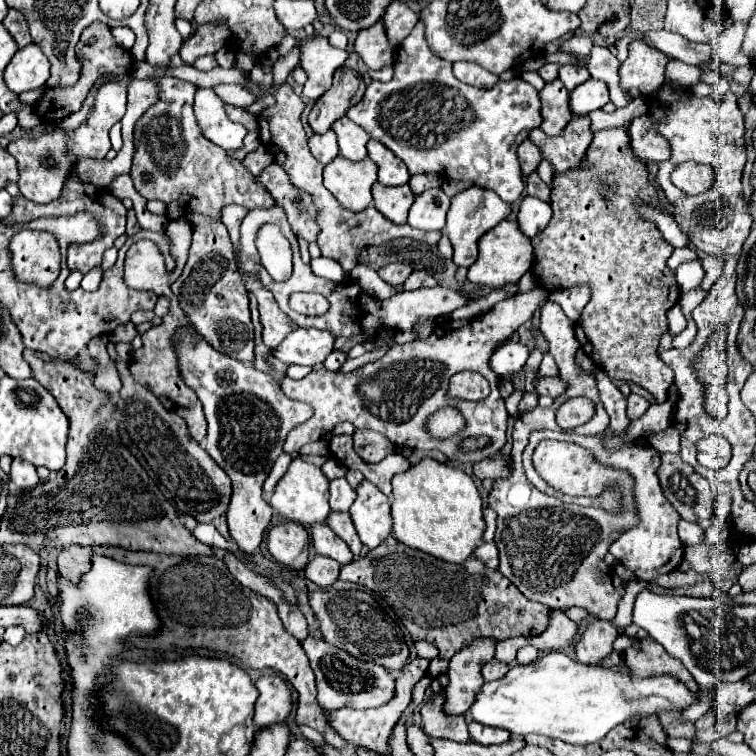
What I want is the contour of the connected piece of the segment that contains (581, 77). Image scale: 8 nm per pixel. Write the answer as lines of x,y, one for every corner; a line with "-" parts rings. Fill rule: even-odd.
572,63
560,67
560,81
564,83
564,87
568,91
572,91
580,83
584,83
588,77
590,77
590,73
588,73
586,67
578,67
578,65
572,65

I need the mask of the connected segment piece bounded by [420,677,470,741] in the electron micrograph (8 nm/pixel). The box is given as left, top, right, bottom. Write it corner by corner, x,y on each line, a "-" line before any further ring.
436,677
442,691
434,695
434,699
426,701
422,705
422,729
426,735
430,735
432,739
452,739
452,741
468,741
468,729
466,729
466,721
464,715
448,715
444,711
444,687
448,685
448,677

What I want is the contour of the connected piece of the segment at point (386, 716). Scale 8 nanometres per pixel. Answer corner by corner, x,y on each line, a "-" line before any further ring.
414,659
414,661
408,661
402,671
400,671
400,677
396,677
396,691
394,691
394,697
382,705
382,707
376,707
376,709
366,709
366,711
354,711
354,709
340,709
340,711
330,711
330,723
332,727
354,747
366,747
366,749
372,749
372,751
378,751
382,755
388,755
388,737
392,735
392,729
396,725
396,721
402,717
402,713
406,711
406,707
410,705
410,691
412,687
426,675
426,669
428,669
428,663
430,659

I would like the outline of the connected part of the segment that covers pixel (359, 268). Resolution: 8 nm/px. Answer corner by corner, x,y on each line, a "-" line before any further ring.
356,265
356,269
350,273
350,277
372,297
376,299
388,299
394,297
398,291
394,287
390,287
388,283
384,283
378,273
372,267
366,265

